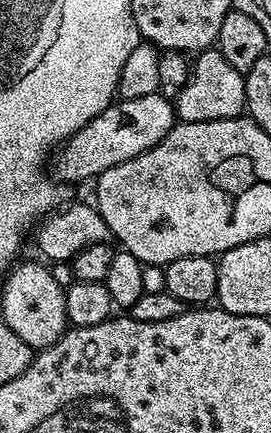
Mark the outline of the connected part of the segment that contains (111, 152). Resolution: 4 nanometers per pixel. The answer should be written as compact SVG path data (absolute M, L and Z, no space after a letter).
M160 91L143 98L118 99L60 145L56 153L57 172L65 180L96 181L111 166L119 166L119 162L127 162L163 142L174 123L174 105Z

